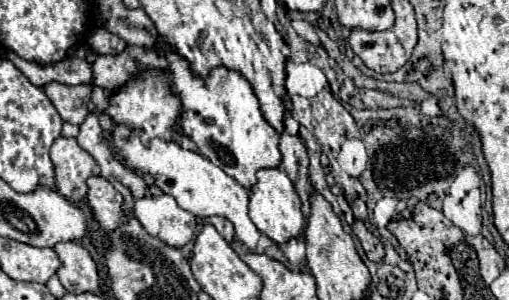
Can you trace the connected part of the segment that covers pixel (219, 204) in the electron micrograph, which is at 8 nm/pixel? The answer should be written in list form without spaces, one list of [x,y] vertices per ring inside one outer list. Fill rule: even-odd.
[[[116,125],[112,129],[114,145],[124,155],[126,169],[140,169],[150,173],[156,179],[156,185],[172,195],[178,205],[192,213],[192,201],[196,201],[196,217],[204,219],[210,215],[222,215],[232,221],[234,225],[234,241],[244,245],[248,251],[256,253],[256,243],[260,239],[260,233],[252,219],[248,217],[248,191],[230,175],[226,175],[220,167],[212,165],[206,157],[182,149],[178,143],[152,139],[150,147],[144,147],[140,141],[140,131],[130,131],[128,127]]]

